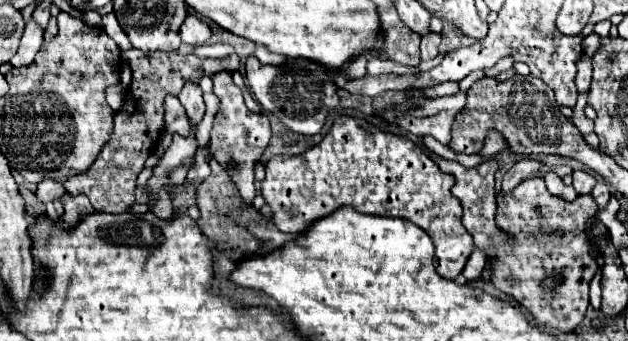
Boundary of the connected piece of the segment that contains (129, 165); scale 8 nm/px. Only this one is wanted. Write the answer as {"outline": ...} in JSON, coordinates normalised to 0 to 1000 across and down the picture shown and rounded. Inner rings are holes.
{"outline":[[[290,126],[288,150],[275,155],[247,155],[244,167],[231,167],[228,150],[205,144],[193,155],[193,173],[212,208],[212,249],[202,267],[202,290],[196,314],[183,331],[183,378],[177,390],[174,419],[161,437],[161,455],[145,484],[139,507],[110,519],[100,543],[110,572],[139,572],[148,613],[161,625],[199,625],[215,601],[215,531],[225,496],[231,490],[234,460],[244,443],[244,425],[260,390],[260,326],[263,326],[263,279],[285,279],[288,255],[304,238],[317,243],[326,220],[342,220],[349,208],[381,208],[384,173],[336,173],[314,167],[307,138]],[[314,185],[320,185],[320,208],[314,208]]]}

